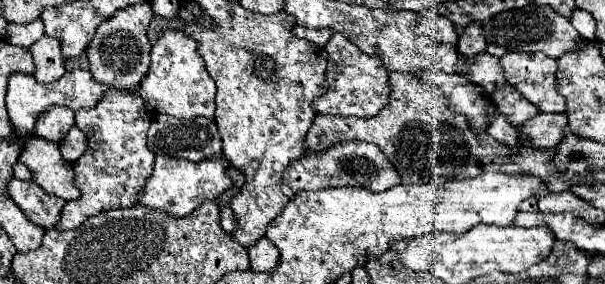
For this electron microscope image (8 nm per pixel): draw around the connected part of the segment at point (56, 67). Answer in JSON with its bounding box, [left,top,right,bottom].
[30,36,66,84]

